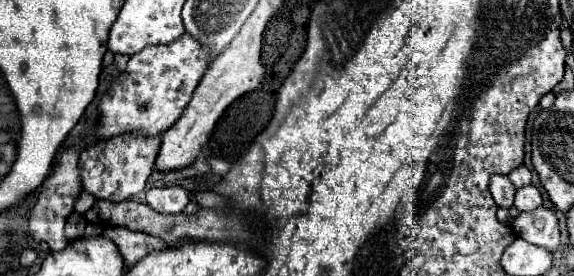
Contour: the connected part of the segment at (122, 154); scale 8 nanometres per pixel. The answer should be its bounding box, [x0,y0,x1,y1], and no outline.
[80,134,160,202]

